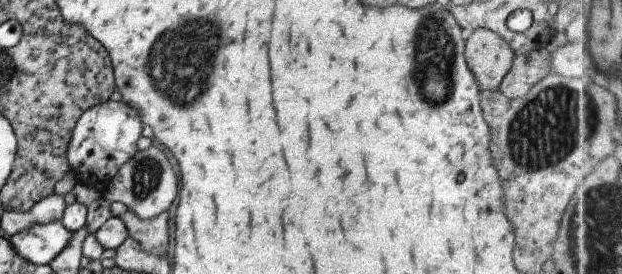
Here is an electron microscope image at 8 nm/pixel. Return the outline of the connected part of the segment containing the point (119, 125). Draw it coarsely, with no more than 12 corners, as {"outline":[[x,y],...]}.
{"outline":[[124,101],[80,115],[67,161],[108,186],[138,152],[143,122]]}

